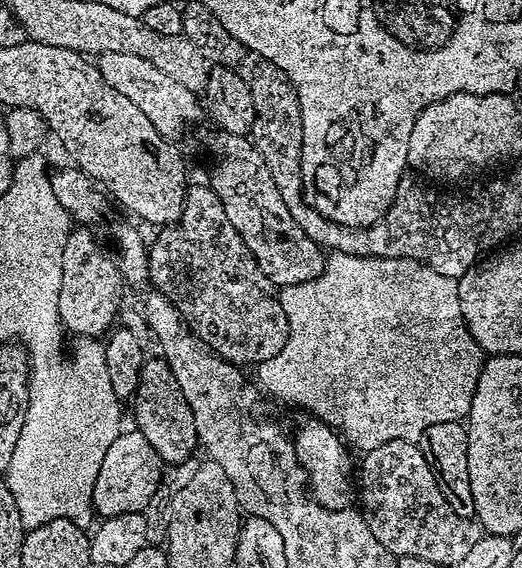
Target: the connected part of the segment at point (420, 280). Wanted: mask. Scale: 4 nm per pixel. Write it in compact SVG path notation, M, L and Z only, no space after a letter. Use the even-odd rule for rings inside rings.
M336 252L328 255L325 270L314 282L286 286L280 291L281 307L287 316L289 335L283 348L271 360L259 362L255 367L261 386L273 398L281 402L294 402L297 406L306 406L318 419L336 428L343 435L344 441L358 452L366 452L377 448L388 441L401 440L416 443L424 439L431 424L447 424L468 419L471 400L475 396L475 388L479 384L483 351L477 341L469 334L465 326L465 318L461 314L459 292L454 279L435 272L431 267L409 258L359 258L350 254Z

